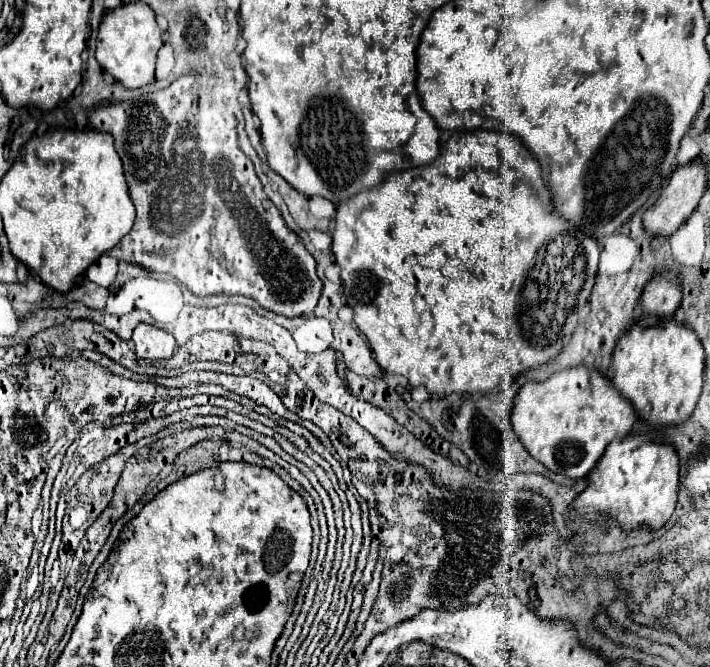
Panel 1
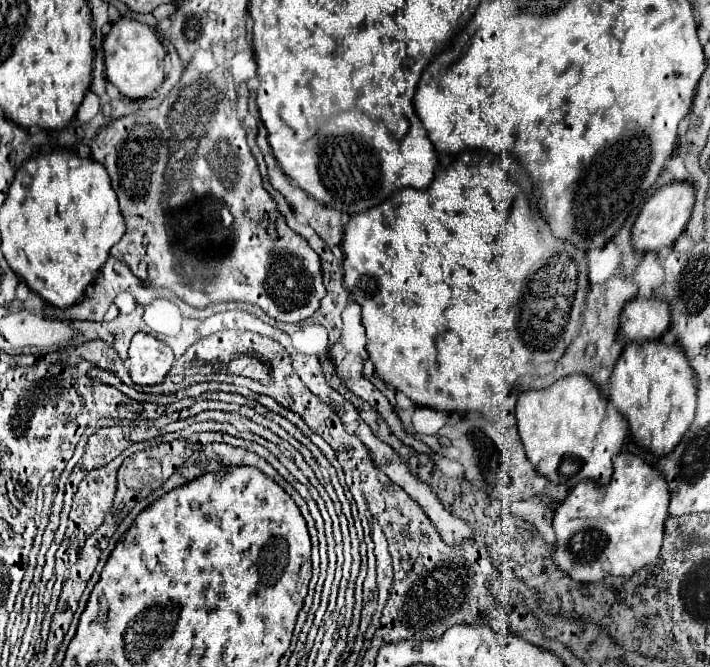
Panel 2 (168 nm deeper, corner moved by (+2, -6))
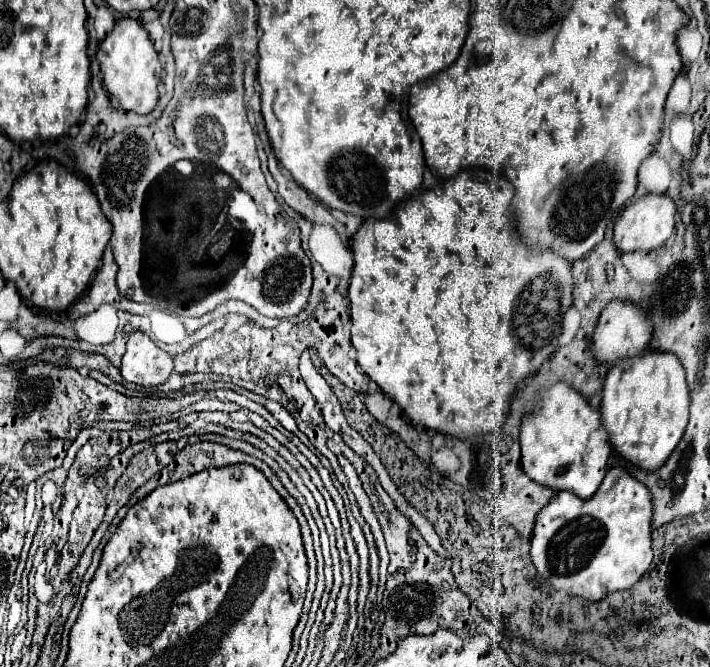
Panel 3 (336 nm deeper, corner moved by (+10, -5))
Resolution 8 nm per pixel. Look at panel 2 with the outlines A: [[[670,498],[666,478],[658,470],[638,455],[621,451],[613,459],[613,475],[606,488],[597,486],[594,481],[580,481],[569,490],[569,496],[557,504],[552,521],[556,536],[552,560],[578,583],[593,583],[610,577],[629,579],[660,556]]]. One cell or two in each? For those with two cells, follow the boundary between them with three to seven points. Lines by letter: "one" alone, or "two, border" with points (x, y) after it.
A: one

